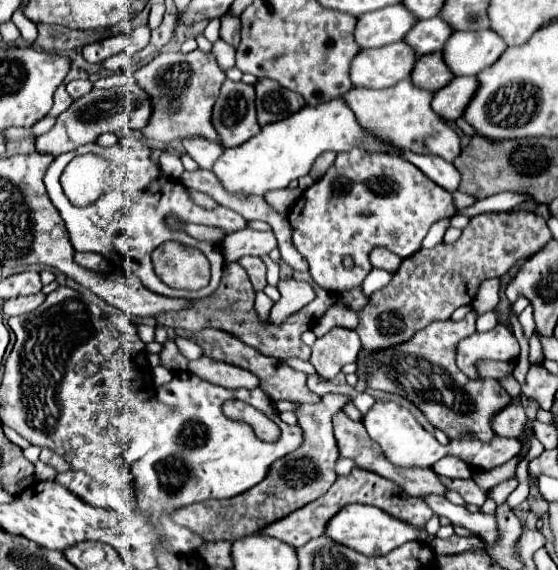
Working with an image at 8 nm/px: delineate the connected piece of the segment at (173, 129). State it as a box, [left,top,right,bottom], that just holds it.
[134,49,226,147]

